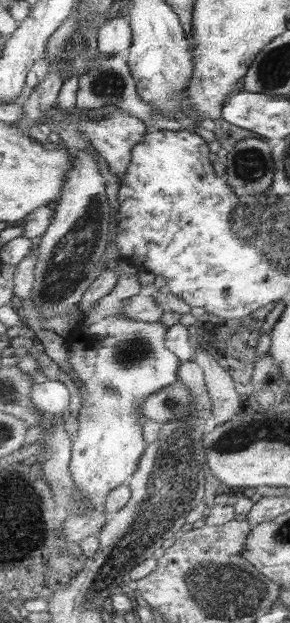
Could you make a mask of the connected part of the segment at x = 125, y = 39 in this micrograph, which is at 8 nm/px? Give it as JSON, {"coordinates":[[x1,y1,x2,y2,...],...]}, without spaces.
{"coordinates":[[128,16,108,18,97,30,97,48,101,53,117,55,132,46,133,31]]}

